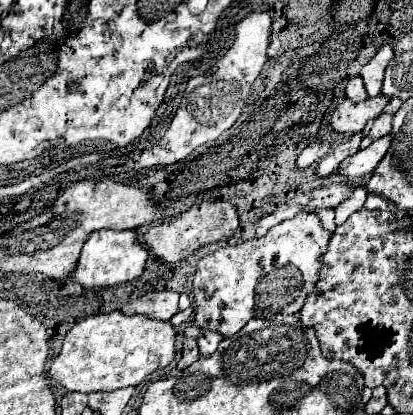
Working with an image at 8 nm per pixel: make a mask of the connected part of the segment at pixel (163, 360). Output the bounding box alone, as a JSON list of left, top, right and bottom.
[51,310,177,392]

